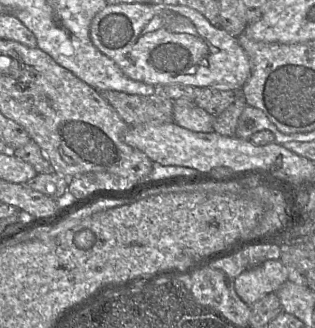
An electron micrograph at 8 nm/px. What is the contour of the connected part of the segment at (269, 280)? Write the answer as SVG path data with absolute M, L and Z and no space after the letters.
M268 260L234 279L234 288L249 306L265 295L276 292L288 280L288 271L280 260Z

